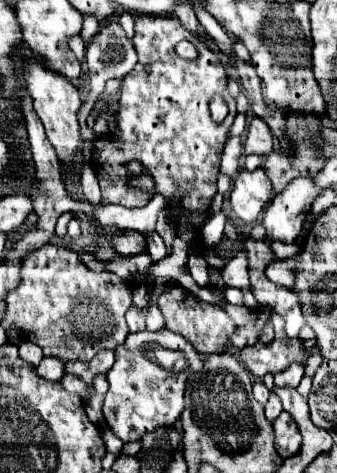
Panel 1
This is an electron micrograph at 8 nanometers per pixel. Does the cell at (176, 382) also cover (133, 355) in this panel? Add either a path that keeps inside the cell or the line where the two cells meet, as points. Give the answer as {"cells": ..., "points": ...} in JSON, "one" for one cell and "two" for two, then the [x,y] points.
{"cells":"one","points":[[164,384]]}

